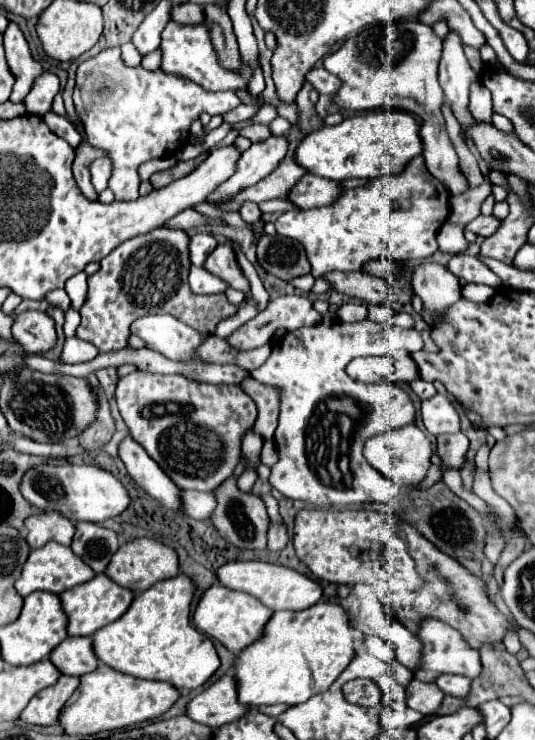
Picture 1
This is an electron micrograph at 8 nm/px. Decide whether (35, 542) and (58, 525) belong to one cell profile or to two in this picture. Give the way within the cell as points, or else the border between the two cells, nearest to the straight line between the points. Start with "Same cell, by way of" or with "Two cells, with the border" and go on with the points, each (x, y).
Same cell, by way of (42, 530)

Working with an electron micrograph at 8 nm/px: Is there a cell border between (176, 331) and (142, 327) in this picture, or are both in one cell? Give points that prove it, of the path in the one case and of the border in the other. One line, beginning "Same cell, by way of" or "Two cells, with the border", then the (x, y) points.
Same cell, by way of (159, 334)

